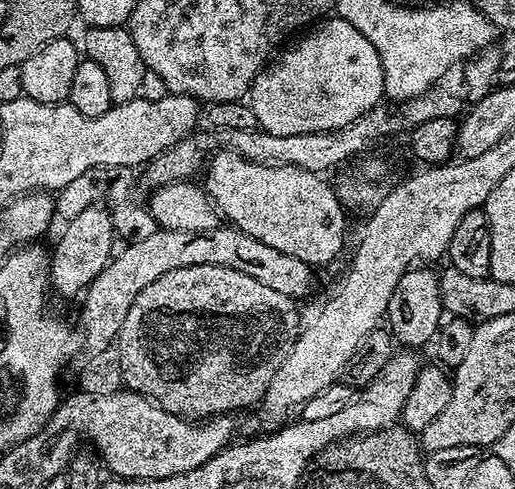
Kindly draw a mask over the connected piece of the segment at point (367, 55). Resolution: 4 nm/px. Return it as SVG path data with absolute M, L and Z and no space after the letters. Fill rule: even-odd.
M326 20L322 29L309 31L314 33L306 32L306 37L294 49L266 64L254 79L247 103L255 111L257 124L264 132L307 135L342 129L347 123L355 123L359 115L382 104L385 80L375 47L346 21L332 20Z

